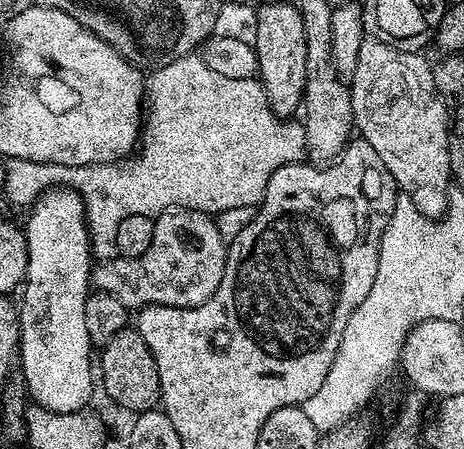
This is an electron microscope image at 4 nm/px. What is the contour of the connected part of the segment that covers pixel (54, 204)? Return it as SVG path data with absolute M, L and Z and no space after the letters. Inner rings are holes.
M59 187L46 191L32 204L29 213L23 229L28 247L28 273L18 310L21 329L19 369L21 367L23 371L22 380L34 404L57 415L71 414L89 403L93 379L95 383L95 355L83 317L95 266L85 221L85 203L79 192L70 187Z

